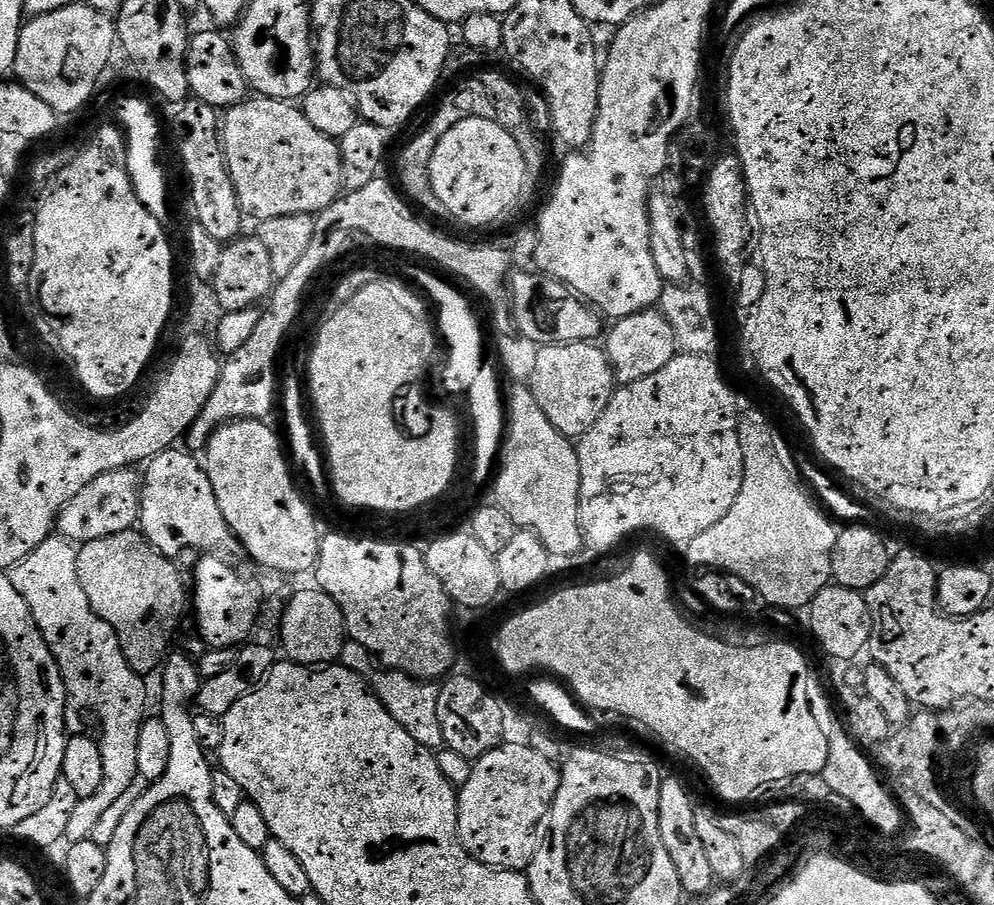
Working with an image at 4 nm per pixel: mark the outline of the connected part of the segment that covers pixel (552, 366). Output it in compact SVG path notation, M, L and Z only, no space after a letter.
M574 342L540 346L530 387L538 406L542 406L552 425L563 436L579 438L588 433L602 414L606 414L606 406L610 406L618 381L610 358L599 343Z

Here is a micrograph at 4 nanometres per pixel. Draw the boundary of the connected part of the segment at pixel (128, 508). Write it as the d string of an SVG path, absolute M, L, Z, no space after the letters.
M131 467L119 468L116 472L107 472L94 478L94 482L86 486L86 490L74 494L74 498L70 498L68 505L60 511L59 535L79 546L98 538L106 538L110 534L133 531L140 519L141 487L141 473Z

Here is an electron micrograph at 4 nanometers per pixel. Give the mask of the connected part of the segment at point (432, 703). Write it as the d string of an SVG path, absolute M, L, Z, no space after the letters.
M345 639L344 649L340 651L339 663L351 672L357 672L360 679L372 689L372 692L382 702L384 709L422 746L439 750L444 747L442 738L442 722L438 722L438 702L440 701L440 689L435 683L427 680L417 680L414 676L408 676L405 672L399 672L397 668L385 668L372 651L364 644Z

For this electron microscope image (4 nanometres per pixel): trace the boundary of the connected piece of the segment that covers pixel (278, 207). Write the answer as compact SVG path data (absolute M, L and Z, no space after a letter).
M249 98L244 103L227 109L222 120L222 139L240 210L251 219L253 216L253 221L282 218L284 214L317 214L342 196L344 166L339 143L314 130L314 126L306 122L303 111L295 103Z

